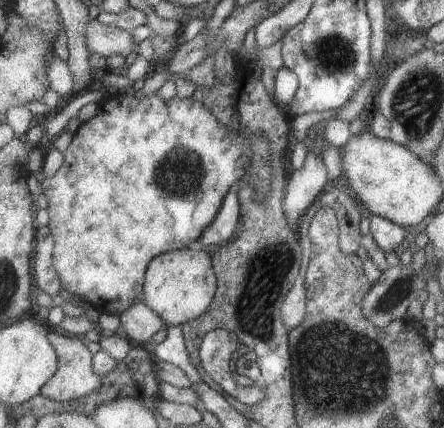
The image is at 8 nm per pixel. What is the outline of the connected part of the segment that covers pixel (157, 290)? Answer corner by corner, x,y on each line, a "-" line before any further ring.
198,245
153,257
144,274
141,300
166,326
181,326
207,310
216,291
210,251

